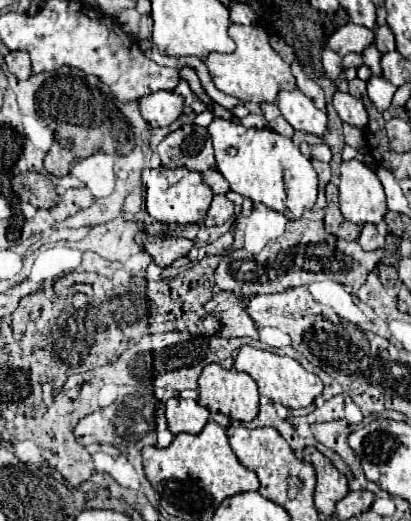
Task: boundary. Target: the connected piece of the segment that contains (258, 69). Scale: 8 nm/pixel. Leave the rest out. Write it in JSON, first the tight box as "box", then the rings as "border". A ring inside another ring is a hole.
{"box":[204,25,296,103],"border":[[[230,25],[228,27],[230,39],[236,43],[236,49],[228,55],[222,53],[210,53],[204,59],[204,65],[210,71],[210,77],[214,85],[232,97],[238,97],[242,101],[270,101],[276,103],[276,95],[282,89],[296,89],[296,79],[292,77],[292,71],[288,69],[288,63],[282,61],[282,57],[270,47],[268,35],[262,27],[246,27],[246,25]]]}

